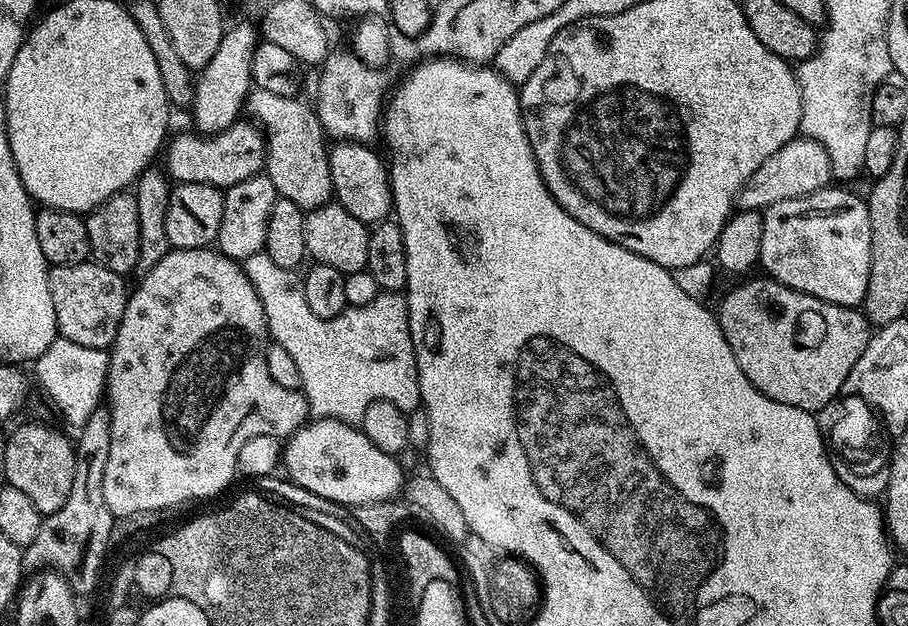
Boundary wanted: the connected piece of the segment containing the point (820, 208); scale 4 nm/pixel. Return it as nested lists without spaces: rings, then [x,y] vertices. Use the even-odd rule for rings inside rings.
[[[829,186],[827,188],[819,188],[817,192],[806,194],[802,198],[790,198],[782,202],[774,202],[768,208],[763,209],[764,225],[762,226],[762,250],[760,251],[761,269],[765,268],[767,275],[773,280],[777,280],[779,284],[790,286],[799,292],[810,294],[814,298],[822,298],[831,304],[837,304],[843,308],[859,309],[866,298],[866,286],[870,282],[870,254],[872,253],[872,239],[870,238],[870,214],[868,206],[863,195],[855,196],[852,192],[847,192],[847,187]]]

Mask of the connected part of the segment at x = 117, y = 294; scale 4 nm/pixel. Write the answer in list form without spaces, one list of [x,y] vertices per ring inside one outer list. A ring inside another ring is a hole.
[[[85,262],[70,266],[56,266],[49,271],[50,298],[54,298],[54,318],[56,331],[63,339],[78,342],[78,346],[111,349],[114,338],[118,334],[118,326],[122,322],[122,314],[126,310],[129,289],[124,288],[125,277],[106,270],[101,264]]]

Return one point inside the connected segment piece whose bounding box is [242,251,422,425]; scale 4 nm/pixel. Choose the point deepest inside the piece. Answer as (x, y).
(363, 355)

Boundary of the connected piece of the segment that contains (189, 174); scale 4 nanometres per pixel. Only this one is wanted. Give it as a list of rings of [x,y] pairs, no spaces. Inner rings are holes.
[[[237,122],[226,130],[211,134],[197,134],[189,130],[181,136],[173,135],[163,153],[162,168],[173,181],[189,184],[213,184],[221,190],[234,186],[251,176],[261,175],[265,167],[265,134],[255,123]]]

